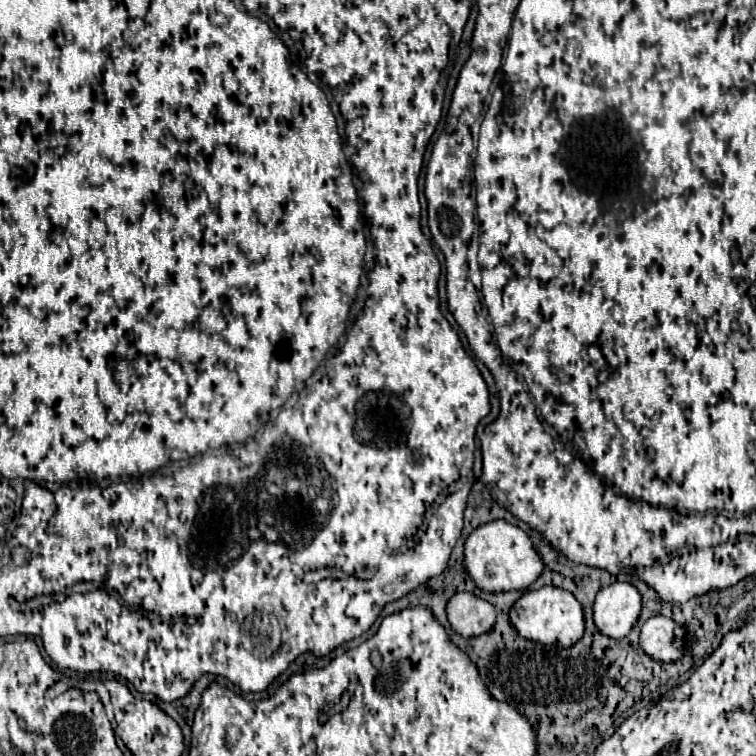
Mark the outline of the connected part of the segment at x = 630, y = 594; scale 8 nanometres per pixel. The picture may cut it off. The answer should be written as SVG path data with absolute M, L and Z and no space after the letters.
M614 582L596 594L594 624L604 636L620 640L636 624L640 608L642 598L638 590L628 582Z

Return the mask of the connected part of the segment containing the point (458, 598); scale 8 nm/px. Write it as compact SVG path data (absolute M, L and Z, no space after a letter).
M458 592L446 606L448 622L454 634L472 638L488 632L496 620L494 606L468 592Z

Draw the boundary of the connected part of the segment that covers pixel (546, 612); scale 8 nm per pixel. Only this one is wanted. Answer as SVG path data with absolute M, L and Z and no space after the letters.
M554 586L530 590L524 596L520 596L510 610L510 624L518 630L522 638L540 642L544 646L568 648L584 634L584 614L582 614L580 602L570 592Z

